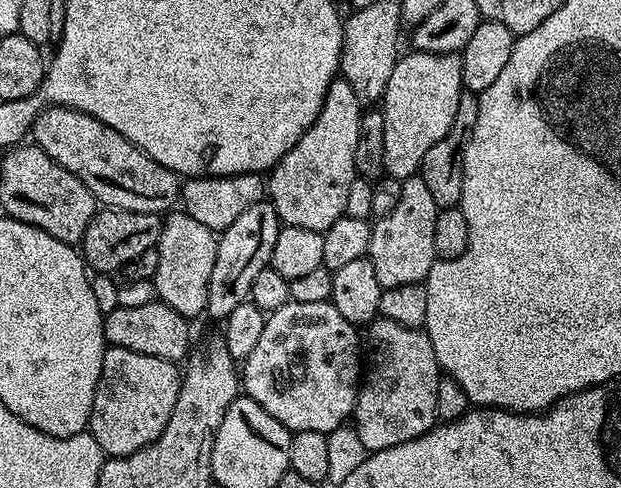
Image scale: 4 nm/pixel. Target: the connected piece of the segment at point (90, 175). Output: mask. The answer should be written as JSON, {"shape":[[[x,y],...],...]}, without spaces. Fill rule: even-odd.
{"shape":[[[64,105],[42,108],[31,126],[32,144],[38,145],[55,163],[59,163],[71,175],[75,175],[97,198],[102,206],[126,209],[136,213],[164,214],[178,204],[181,196],[182,178],[167,167],[155,163],[139,147],[135,147],[119,131],[107,127],[98,117],[83,113],[79,109],[66,109]]]}

